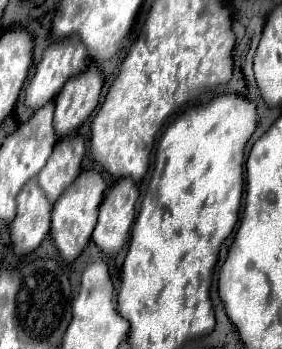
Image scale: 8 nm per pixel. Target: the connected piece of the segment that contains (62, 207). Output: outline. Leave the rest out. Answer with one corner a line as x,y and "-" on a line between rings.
95,169
81,171
81,175
75,179
75,185
71,185
71,189
65,189
63,197
59,197
59,201
53,205
51,239
65,261
69,261
69,263
75,261
79,257
79,253
83,251
83,247
89,243
93,227
97,223
97,209
103,199
105,187
107,187
107,183
99,171
95,171

